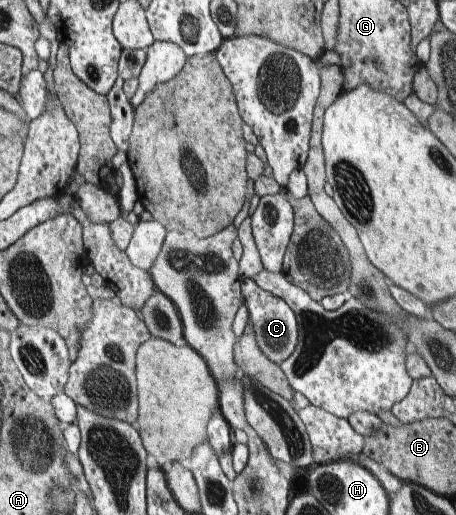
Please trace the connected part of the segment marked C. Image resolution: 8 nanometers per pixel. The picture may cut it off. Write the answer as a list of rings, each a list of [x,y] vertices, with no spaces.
[[[246,279],[242,284],[244,303],[254,326],[254,335],[259,348],[269,360],[281,364],[292,355],[299,344],[299,321],[290,305],[281,297],[262,289],[253,279]]]

